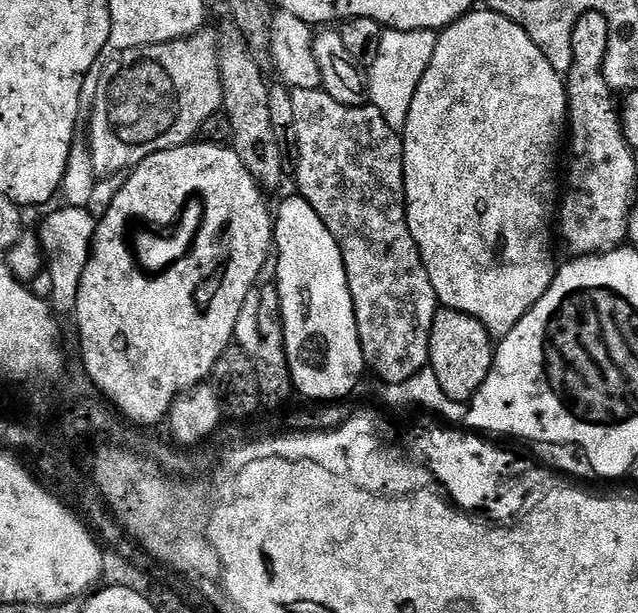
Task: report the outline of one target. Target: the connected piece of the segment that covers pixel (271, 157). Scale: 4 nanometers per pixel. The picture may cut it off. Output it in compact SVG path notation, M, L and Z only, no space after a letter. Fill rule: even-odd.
M233 29L227 30L225 34L222 32L219 37L221 85L225 88L223 111L235 126L232 144L262 186L281 185L285 181L285 149L277 138L278 130L273 126L270 86L265 85L261 78L261 69L252 51L237 45L238 30ZM237 77L241 80L241 89L237 86Z

